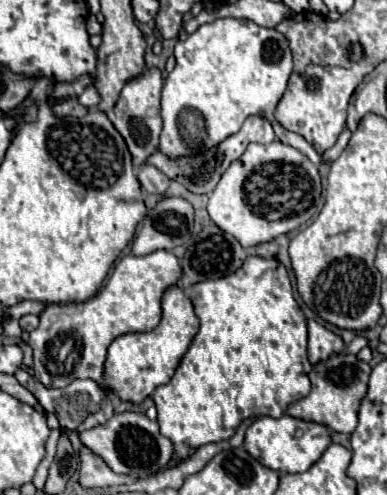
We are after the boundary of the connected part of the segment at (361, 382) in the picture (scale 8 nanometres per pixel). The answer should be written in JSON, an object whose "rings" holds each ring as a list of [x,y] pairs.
{"rings":[[[341,352],[339,356],[331,356],[331,360],[313,366],[313,370],[309,372],[311,392],[305,398],[291,404],[291,408],[287,408],[287,414],[307,422],[323,424],[331,432],[351,434],[357,428],[357,412],[361,400],[367,394],[369,374],[371,374],[371,366],[367,362],[357,360],[353,354]]]}

